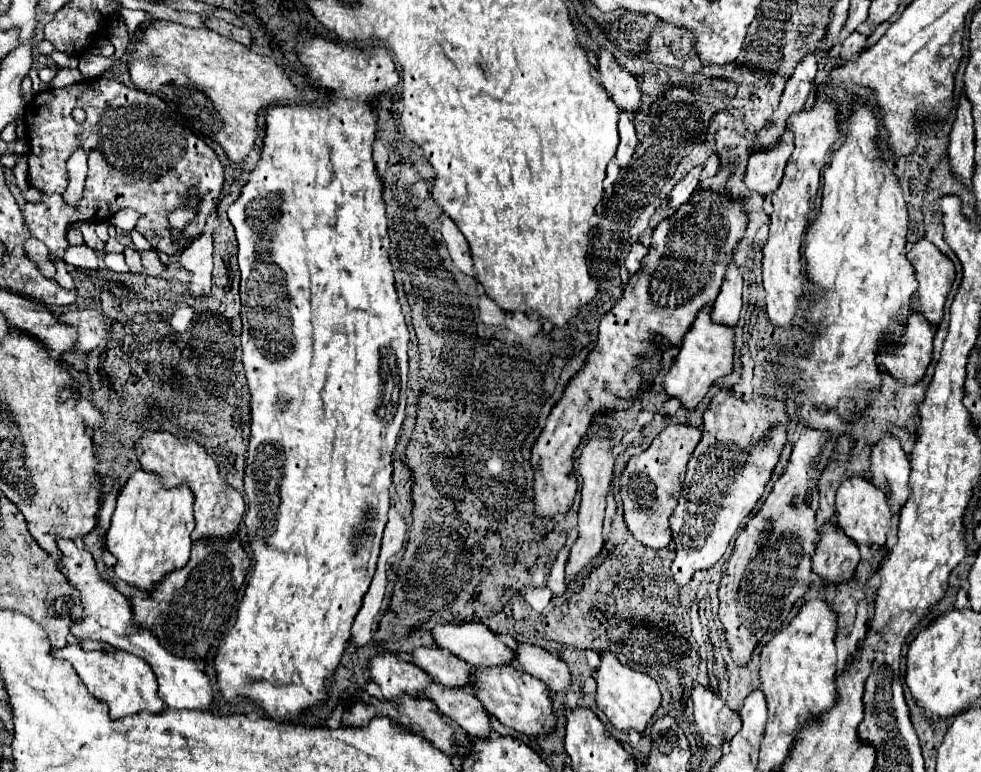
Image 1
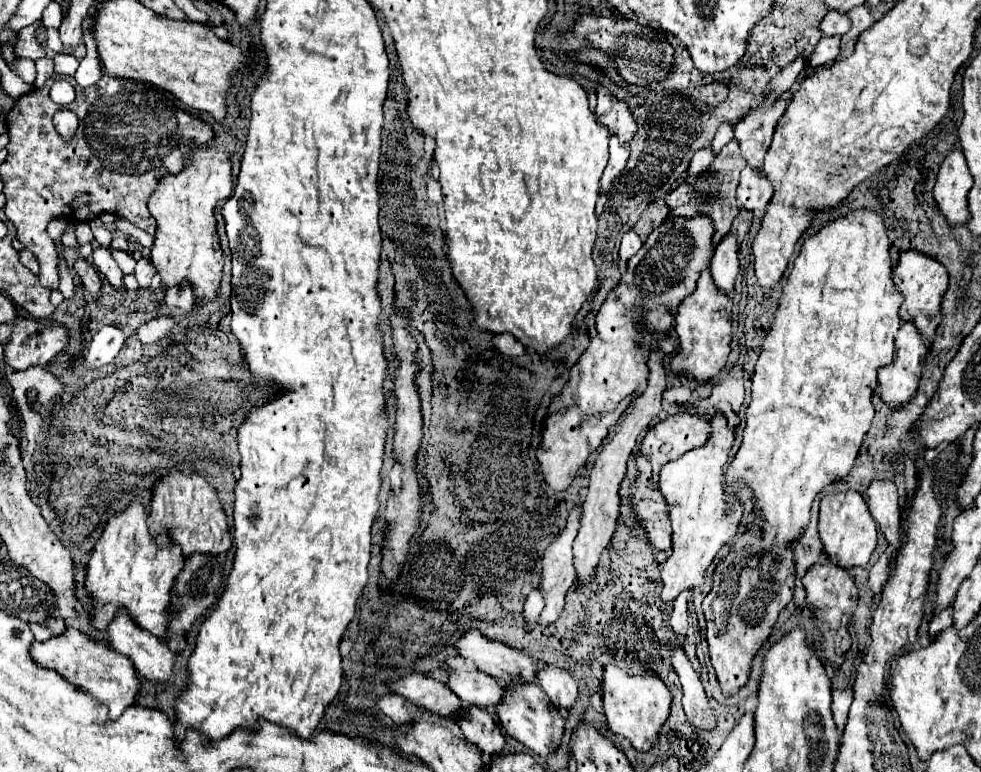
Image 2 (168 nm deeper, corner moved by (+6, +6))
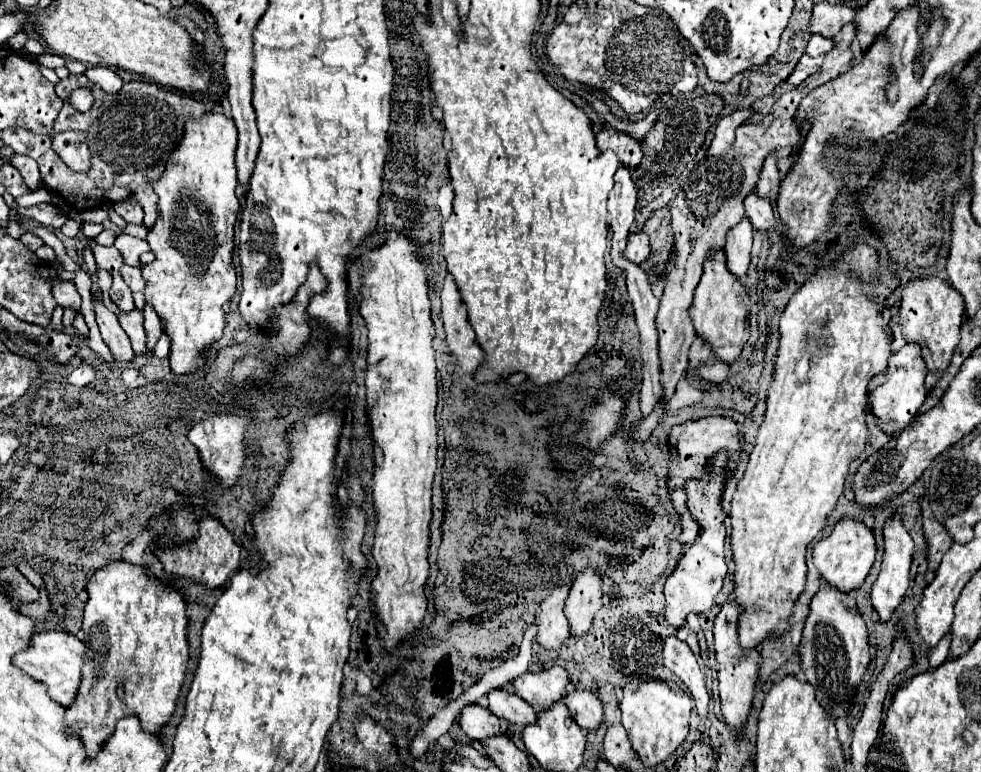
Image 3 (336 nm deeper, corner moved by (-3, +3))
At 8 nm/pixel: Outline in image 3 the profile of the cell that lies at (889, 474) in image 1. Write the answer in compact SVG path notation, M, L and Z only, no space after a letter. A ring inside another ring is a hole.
M898 514L888 516L888 520L884 524L884 560L882 560L882 570L878 574L878 580L874 582L874 588L872 588L872 604L874 604L874 608L878 612L878 618L882 622L890 620L892 612L896 610L896 606L904 598L904 592L906 592L908 582L910 582L912 552L914 552L914 542L912 542L908 530L902 524L902 518Z

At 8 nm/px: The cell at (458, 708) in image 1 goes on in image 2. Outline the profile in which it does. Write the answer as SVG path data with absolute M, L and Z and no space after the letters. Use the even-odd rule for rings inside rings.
M471 707L463 715L455 719L455 723L461 727L467 741L477 745L481 753L485 755L501 755L505 751L505 737L499 727L495 727L495 721L485 709Z

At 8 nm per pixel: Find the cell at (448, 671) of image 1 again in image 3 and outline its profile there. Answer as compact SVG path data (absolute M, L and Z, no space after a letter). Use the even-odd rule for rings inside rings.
M506 688L490 690L486 698L488 698L488 710L492 710L492 714L496 714L506 722L520 726L536 722L536 712L532 710L532 706L528 706L528 702L524 702L520 696L516 696Z

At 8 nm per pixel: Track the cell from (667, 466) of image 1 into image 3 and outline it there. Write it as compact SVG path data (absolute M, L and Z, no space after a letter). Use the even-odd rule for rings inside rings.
M708 416L708 418L700 418L700 420L688 420L682 424L676 424L668 436L668 452L670 452L670 474L668 474L668 490L672 496L672 504L680 516L680 524L682 524L682 532L678 542L688 548L698 532L700 526L696 524L696 520L692 518L692 514L686 508L686 494L684 494L684 482L688 478L702 478L702 466L708 462L708 458L712 458L718 450L726 450L728 452L728 470L736 470L738 458L732 456L732 450L738 446L738 426L732 418L724 418L724 416Z

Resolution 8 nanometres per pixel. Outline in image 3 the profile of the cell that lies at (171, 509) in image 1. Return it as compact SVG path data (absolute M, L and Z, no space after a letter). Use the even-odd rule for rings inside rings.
M112 560L104 568L96 570L88 586L88 602L84 606L82 630L86 632L86 656L82 668L82 684L76 702L68 708L66 724L72 732L80 734L86 744L88 754L96 754L106 738L114 732L114 724L124 716L138 716L144 730L156 734L164 724L168 724L174 714L178 692L184 682L186 662L188 662L188 642L186 642L186 600L184 596L158 580L156 576L146 574L138 564L126 560ZM116 686L124 686L124 700L116 696Z

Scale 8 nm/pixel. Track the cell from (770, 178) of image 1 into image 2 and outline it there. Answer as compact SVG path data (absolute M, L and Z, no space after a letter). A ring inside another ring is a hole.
M747 165L741 171L741 183L737 187L739 207L753 213L765 211L771 195L773 195L773 187L771 183L767 183L767 179L763 179L763 173L755 175L755 171L751 171L751 167Z

